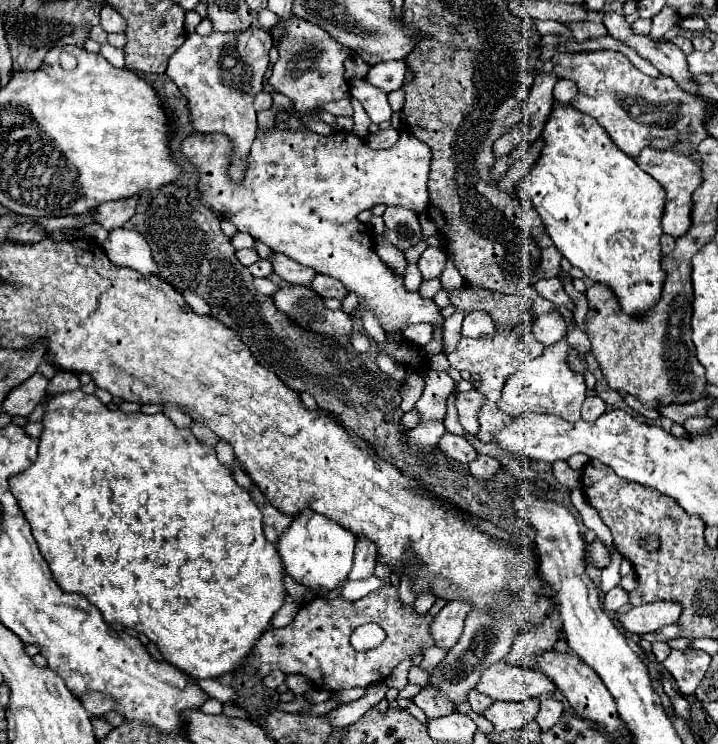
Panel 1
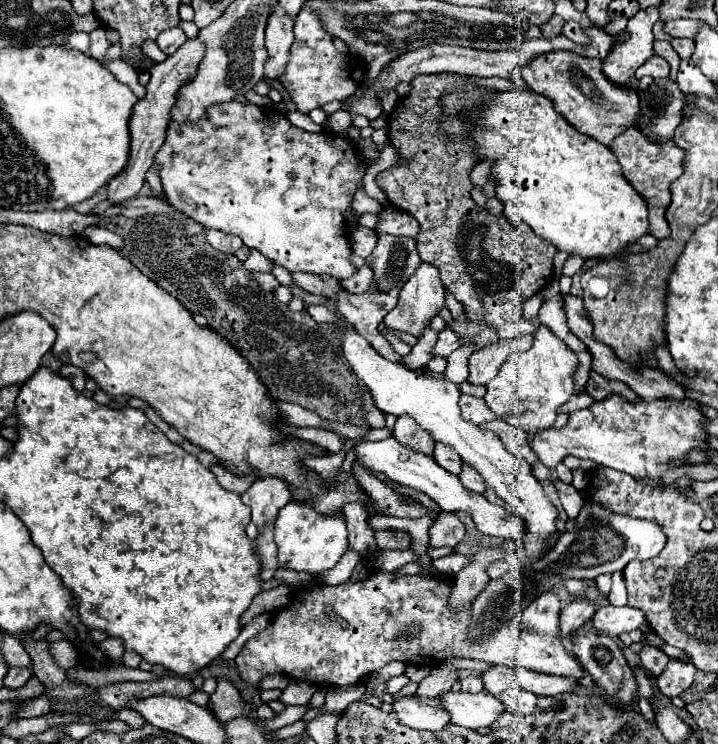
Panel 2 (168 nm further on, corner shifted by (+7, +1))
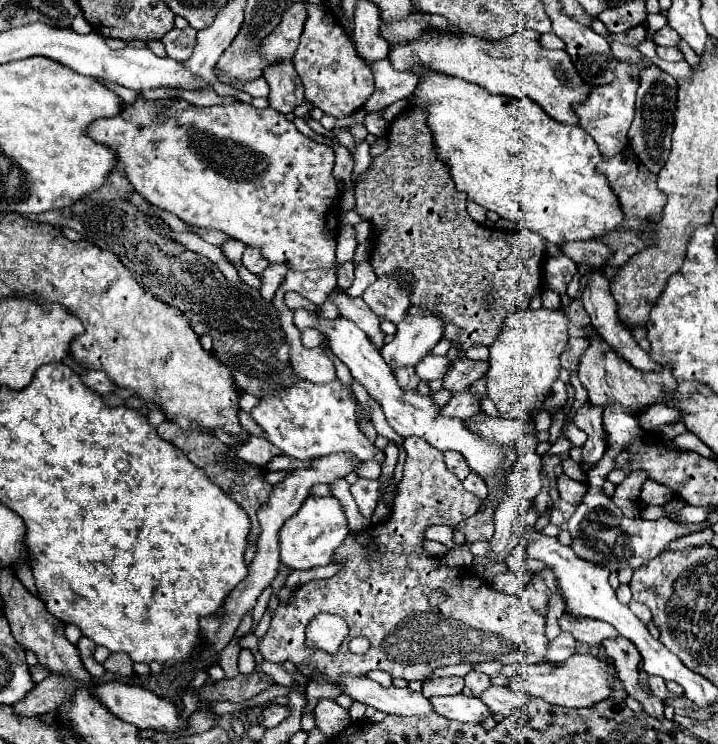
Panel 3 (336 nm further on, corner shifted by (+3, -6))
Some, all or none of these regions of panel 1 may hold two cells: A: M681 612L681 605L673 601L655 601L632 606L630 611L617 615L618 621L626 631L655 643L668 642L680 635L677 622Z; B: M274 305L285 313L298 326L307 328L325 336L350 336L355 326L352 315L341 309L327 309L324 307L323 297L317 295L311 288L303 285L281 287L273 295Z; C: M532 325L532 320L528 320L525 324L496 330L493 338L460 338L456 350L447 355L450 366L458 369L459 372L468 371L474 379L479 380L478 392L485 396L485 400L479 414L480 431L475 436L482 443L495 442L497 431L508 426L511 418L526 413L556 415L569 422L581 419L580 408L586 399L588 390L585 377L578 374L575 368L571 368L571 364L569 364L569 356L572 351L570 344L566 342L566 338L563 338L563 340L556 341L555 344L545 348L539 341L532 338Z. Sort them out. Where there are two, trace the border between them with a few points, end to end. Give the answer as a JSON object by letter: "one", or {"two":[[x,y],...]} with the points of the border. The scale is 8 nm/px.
{"A":{"two":[[676,624],[664,625],[643,636]]},"B":"one","C":{"two":[[544,347],[538,356],[524,362],[503,384],[495,404],[510,418]]}}

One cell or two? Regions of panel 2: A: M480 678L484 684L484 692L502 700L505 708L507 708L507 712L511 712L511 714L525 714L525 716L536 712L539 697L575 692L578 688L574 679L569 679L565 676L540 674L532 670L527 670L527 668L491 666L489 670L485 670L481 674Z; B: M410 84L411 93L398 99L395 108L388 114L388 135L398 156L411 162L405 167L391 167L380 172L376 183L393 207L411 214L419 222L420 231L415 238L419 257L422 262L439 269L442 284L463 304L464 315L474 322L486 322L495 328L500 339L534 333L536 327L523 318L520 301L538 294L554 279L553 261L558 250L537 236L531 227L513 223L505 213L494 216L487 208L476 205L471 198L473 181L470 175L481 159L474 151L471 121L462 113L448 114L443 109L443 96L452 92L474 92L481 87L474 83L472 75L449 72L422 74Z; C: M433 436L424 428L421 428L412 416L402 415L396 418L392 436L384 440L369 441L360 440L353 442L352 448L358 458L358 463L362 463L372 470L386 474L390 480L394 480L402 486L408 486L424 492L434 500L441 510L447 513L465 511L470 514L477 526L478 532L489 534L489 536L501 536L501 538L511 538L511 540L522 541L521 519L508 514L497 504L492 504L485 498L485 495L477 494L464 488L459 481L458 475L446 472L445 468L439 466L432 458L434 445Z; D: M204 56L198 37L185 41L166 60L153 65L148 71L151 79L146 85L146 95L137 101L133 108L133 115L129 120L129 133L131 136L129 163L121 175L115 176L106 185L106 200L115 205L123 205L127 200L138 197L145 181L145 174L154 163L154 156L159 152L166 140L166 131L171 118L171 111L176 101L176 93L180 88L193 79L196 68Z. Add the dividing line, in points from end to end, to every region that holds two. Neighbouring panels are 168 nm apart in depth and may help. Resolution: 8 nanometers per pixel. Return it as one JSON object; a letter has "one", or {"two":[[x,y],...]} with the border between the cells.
{"A":{"two":[[497,696],[509,688],[524,688],[538,697]]},"B":"one","C":{"two":[[392,436],[402,443],[406,443],[419,451],[431,455]]},"D":"one"}

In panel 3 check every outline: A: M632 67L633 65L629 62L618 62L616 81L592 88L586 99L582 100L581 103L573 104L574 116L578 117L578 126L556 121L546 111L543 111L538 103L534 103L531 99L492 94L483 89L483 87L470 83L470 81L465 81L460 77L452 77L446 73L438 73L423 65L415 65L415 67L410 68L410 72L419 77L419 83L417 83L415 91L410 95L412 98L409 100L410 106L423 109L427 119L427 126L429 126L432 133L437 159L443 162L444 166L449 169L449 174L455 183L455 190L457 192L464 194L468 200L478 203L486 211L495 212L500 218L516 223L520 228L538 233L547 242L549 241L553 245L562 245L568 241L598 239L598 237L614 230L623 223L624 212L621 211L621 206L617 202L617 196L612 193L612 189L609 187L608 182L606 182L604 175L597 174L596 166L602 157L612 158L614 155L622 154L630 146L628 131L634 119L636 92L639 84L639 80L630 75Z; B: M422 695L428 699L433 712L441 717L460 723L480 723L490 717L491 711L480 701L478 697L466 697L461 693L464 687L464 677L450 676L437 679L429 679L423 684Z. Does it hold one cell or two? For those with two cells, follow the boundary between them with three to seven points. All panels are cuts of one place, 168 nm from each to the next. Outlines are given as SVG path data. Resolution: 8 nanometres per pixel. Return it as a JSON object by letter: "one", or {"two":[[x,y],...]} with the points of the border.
{"A":{"two":[[578,126],[592,139],[602,156]]},"B":{"two":[[460,693],[437,695],[428,700]]}}

